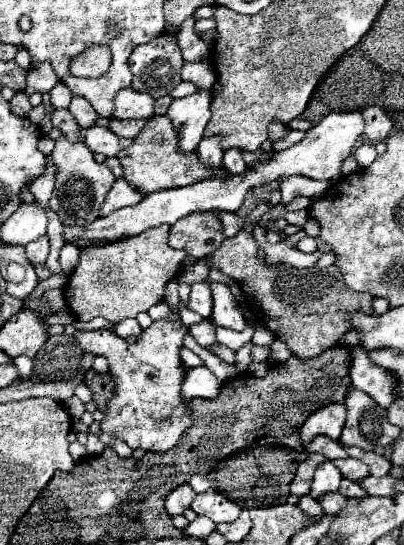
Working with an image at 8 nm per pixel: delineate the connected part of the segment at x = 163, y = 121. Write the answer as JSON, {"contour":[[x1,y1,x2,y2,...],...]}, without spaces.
{"contour":[[155,115,151,121,145,125,145,129,137,135,137,139,123,151,119,151,117,159,123,165,123,177,131,185,135,185,143,195,149,195,159,189,173,189,173,187,187,187,193,185,201,179,215,177,215,175,225,175,225,169,205,169,197,153,183,155,179,153,179,133,173,127,171,119,167,115]]}

